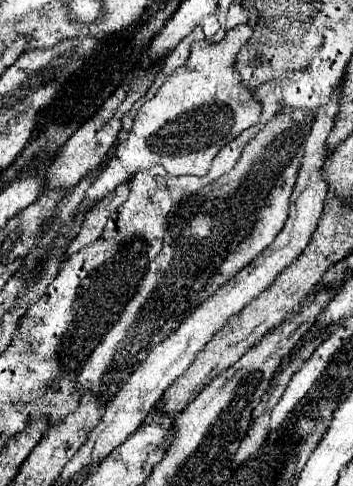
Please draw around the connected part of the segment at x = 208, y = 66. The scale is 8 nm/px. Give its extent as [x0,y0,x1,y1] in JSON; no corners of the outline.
[75,25,261,221]

